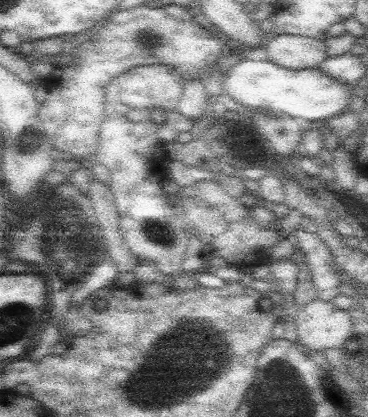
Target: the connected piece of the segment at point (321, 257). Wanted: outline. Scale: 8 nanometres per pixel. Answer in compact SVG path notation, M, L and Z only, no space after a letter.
M299 228L293 232L288 231L287 234L295 242L295 248L299 246L307 258L318 297L323 301L331 301L333 297L340 294L341 281L345 279L335 263L331 248L325 244L318 233Z

